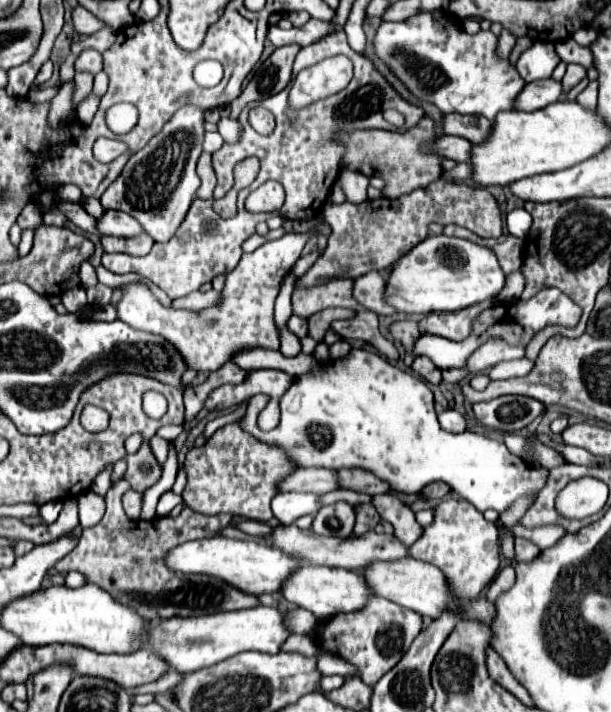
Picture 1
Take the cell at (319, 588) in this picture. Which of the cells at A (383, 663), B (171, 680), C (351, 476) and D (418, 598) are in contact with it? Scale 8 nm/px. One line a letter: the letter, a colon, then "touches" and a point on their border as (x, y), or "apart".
A: touches (347, 612)
B: apart
C: apart
D: touches (366, 582)

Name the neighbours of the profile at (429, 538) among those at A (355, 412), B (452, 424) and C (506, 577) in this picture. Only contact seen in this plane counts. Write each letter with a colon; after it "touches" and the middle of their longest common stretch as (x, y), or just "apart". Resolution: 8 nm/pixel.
A: touches (471, 503)
B: apart
C: touches (492, 579)

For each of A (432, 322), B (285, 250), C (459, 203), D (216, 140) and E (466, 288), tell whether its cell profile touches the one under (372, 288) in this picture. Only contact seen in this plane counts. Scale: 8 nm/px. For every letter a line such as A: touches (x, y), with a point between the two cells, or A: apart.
A: apart
B: apart
C: touches (368, 272)
D: apart
E: touches (384, 296)

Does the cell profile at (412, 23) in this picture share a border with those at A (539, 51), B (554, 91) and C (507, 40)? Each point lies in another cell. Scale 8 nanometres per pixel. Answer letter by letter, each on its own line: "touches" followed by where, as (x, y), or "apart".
A: touches (519, 74)
B: touches (517, 95)
C: touches (497, 52)

